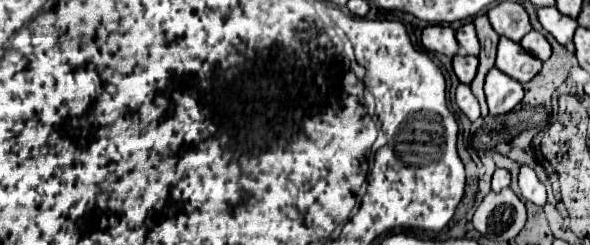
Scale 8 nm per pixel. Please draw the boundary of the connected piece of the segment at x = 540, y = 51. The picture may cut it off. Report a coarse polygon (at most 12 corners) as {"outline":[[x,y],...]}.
{"outline":[[539,31],[527,33],[521,47],[541,61],[549,59],[551,45]]}

